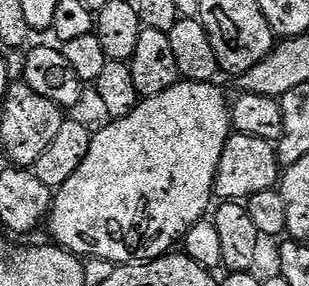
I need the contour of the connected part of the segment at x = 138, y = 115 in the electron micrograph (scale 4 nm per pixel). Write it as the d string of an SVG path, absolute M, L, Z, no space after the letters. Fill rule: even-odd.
M183 80L176 85L166 88L166 92L158 92L158 96L140 100L128 116L113 118L108 122L109 126L98 129L92 135L90 152L86 152L86 160L82 160L78 172L66 180L60 189L55 191L52 199L52 211L49 212L46 222L46 230L52 233L51 241L55 245L72 251L77 256L100 258L113 264L131 264L134 262L149 262L155 258L162 258L173 249L172 246L183 239L184 233L196 222L205 217L204 214L214 202L214 191L216 188L216 173L218 172L218 160L222 160L222 148L226 148L228 135L233 133L232 111L230 109L230 98L216 87L215 81L210 82L185 82Z

